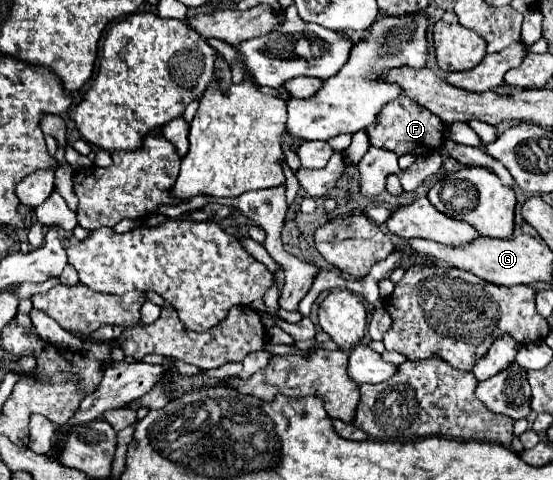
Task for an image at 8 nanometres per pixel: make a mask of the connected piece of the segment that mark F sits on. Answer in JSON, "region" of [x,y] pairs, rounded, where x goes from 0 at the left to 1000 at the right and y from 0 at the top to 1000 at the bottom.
{"region":[[[718,202],[718,206],[693,219],[678,256],[667,260],[660,269],[660,277],[664,277],[671,302],[707,310],[718,323],[732,323],[740,315],[747,315],[754,323],[772,323],[772,319],[797,306],[801,252],[783,244],[783,235],[776,235],[772,227],[761,227],[761,219],[747,219],[747,210],[732,210],[729,202]]]}

